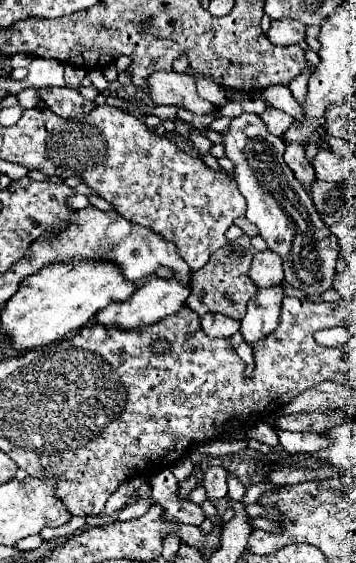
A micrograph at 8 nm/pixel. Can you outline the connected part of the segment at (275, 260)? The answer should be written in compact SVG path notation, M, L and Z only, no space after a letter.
M271 249L255 251L249 277L255 281L257 287L269 287L269 285L283 283L283 259Z

